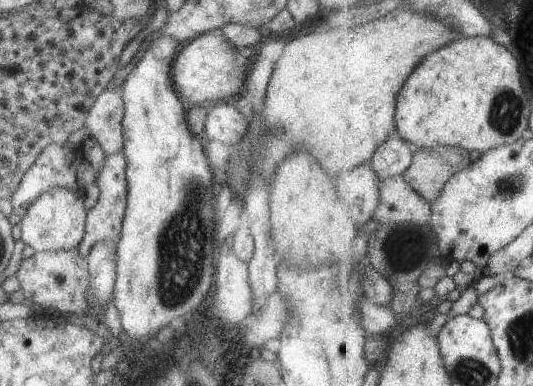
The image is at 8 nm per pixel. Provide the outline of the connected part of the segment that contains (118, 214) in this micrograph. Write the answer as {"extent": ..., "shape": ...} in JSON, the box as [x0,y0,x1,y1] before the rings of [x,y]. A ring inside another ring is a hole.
{"extent":[77,150,128,257],"shape":[[[123,150],[113,155],[107,154],[102,172],[99,174],[97,180],[101,195],[96,205],[87,212],[85,233],[77,248],[83,257],[88,256],[90,249],[97,242],[114,241],[116,243],[120,238],[128,196],[126,169],[127,160]]]}

